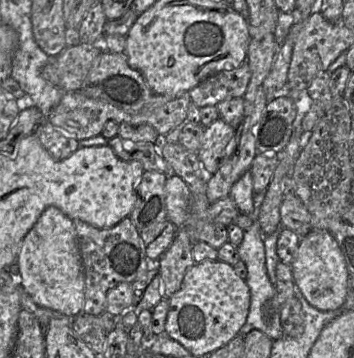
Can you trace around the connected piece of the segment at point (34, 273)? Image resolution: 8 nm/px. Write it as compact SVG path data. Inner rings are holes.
M54 206L47 207L24 237L17 255L19 283L33 301L66 316L82 313L85 273L73 220Z

